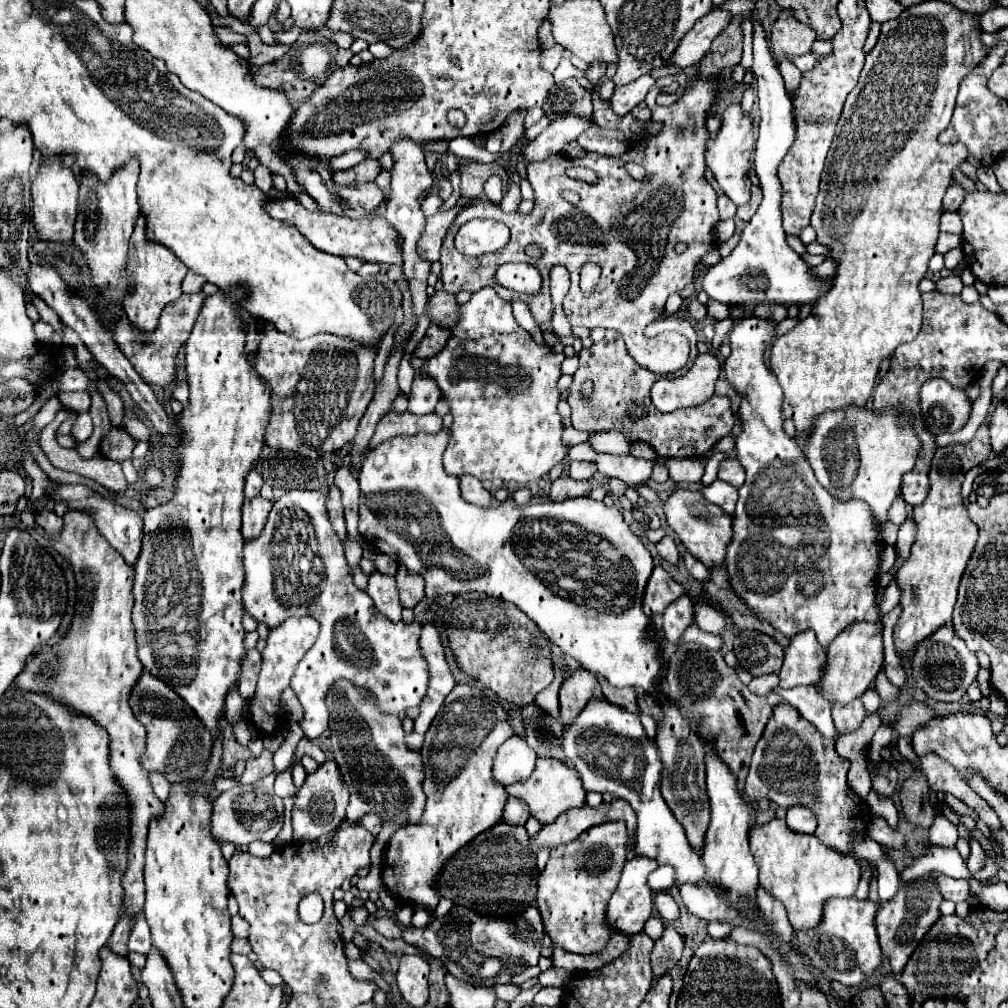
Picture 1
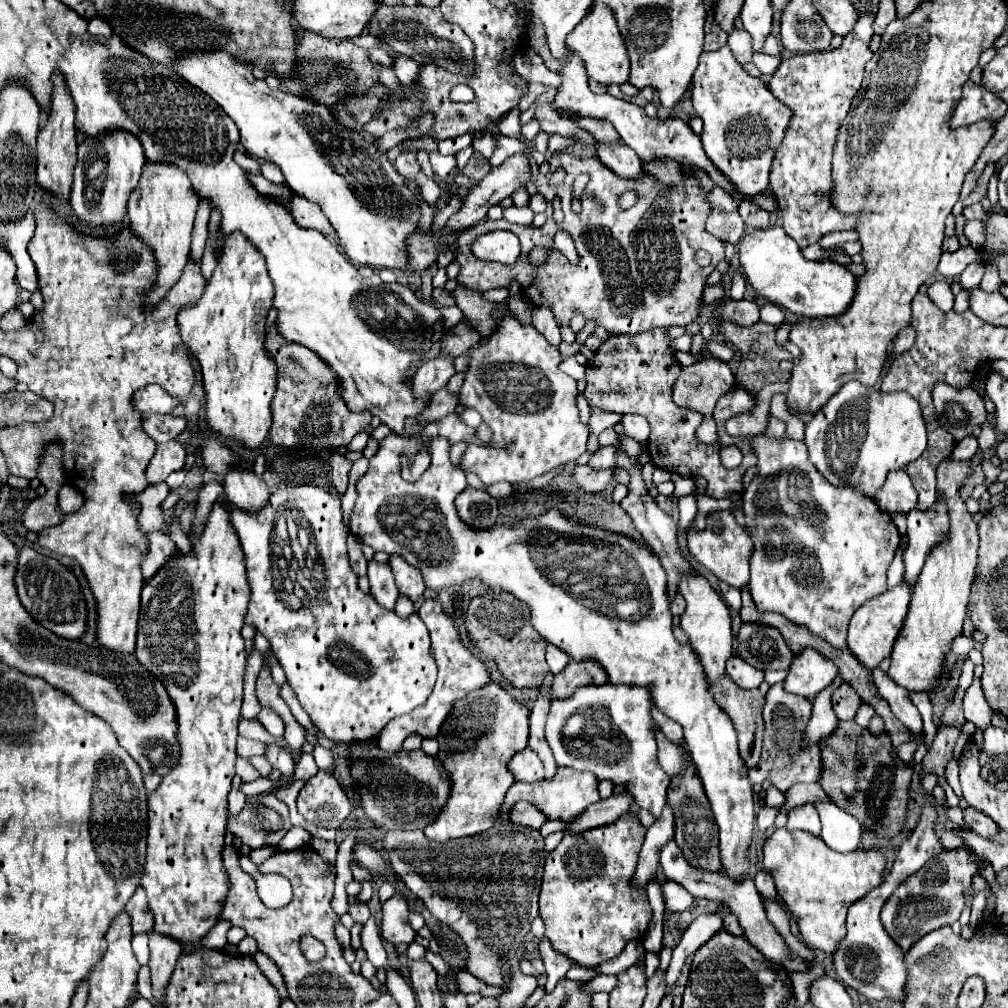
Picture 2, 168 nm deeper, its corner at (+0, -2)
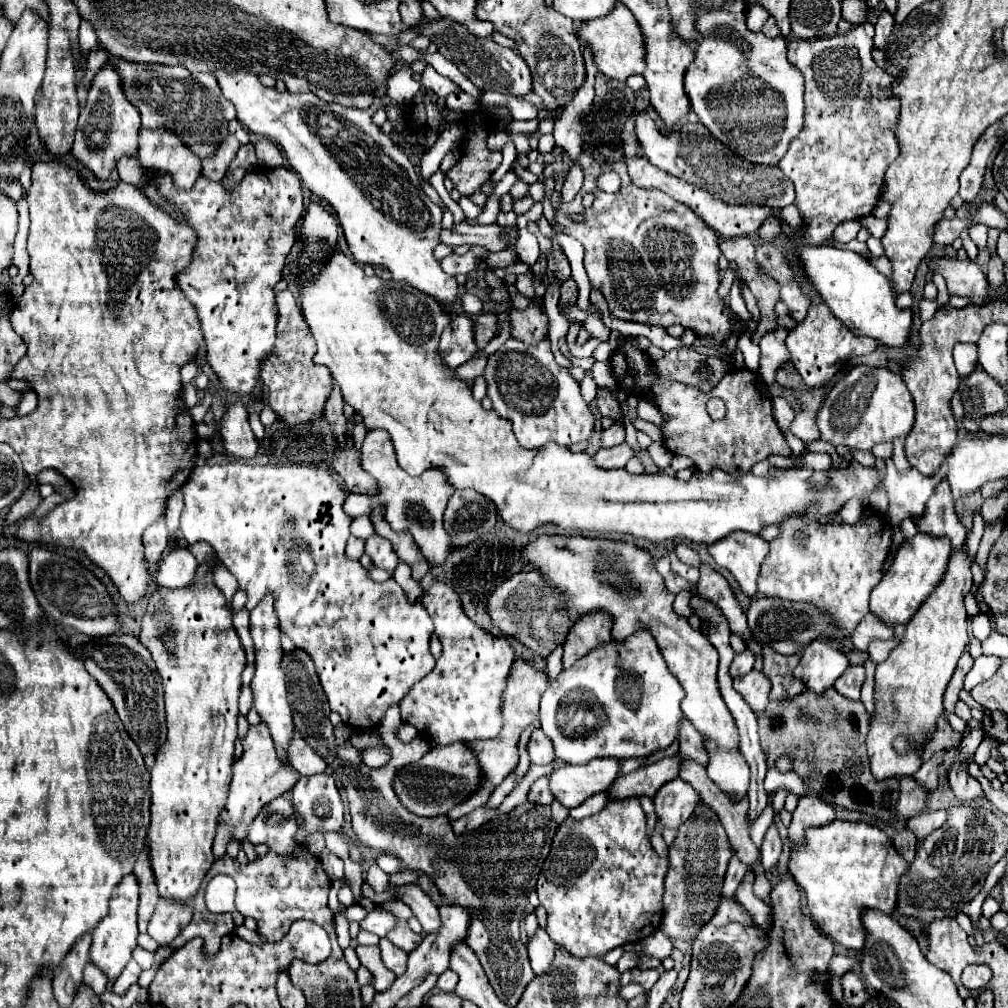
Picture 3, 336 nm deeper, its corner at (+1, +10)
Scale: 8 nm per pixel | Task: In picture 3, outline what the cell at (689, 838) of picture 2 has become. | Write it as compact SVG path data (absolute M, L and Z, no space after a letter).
M701 804L697 812L679 828L677 838L669 846L669 872L665 876L665 896L663 896L663 924L661 930L667 936L691 938L697 936L703 924L707 924L721 900L723 876L731 860L731 848L727 834L717 818L717 814Z

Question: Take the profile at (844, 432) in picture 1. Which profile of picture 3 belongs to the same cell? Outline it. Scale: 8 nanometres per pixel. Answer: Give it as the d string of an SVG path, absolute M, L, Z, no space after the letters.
M855 366L843 380L839 380L833 390L823 400L817 412L817 428L823 442L831 442L833 446L855 446L861 450L871 450L871 446L879 442L893 442L895 438L909 436L915 424L915 404L913 396L907 390L907 384L901 380L899 374L887 368L871 368L871 366Z

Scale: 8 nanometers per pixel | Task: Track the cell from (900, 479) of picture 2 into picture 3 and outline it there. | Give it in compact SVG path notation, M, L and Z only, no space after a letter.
M885 442L885 444L877 444L871 448L871 452L875 454L875 458L879 460L891 460L893 458L893 444Z

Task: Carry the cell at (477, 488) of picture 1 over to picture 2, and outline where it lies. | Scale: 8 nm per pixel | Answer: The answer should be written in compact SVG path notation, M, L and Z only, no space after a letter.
M468 486L456 496L454 506L460 520L474 530L490 530L492 526L496 526L498 500L484 490L476 490Z

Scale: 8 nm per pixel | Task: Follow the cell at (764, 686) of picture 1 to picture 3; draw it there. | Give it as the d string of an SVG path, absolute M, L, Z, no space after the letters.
M747 650L747 652L741 652L735 656L731 668L729 668L729 674L735 678L735 676L743 676L745 672L751 672L753 670L753 664L755 664L755 656Z

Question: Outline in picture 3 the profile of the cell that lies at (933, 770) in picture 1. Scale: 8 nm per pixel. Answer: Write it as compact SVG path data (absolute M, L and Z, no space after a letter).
M867 614L861 620L861 624L855 628L855 632L853 632L853 644L855 644L855 648L867 652L869 642L877 640L877 638L879 640L891 640L893 638L893 630L887 628L887 626L881 626L881 622L875 616Z

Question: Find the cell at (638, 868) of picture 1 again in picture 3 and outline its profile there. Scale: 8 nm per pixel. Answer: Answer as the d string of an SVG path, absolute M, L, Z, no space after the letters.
M681 778L669 780L669 784L663 784L653 796L657 822L663 828L679 828L695 810L695 806L701 802L701 796Z

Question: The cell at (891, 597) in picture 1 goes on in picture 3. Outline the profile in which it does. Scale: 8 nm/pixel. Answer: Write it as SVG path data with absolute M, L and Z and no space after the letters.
M941 484L941 488L933 492L929 500L929 512L925 512L921 520L913 520L913 522L919 532L927 534L927 528L929 528L929 536L949 538L953 548L959 548L967 538L967 530L955 514L953 494L949 492L949 484Z

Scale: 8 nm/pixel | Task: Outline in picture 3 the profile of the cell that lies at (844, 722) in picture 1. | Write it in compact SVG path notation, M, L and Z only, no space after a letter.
M849 666L847 672L843 672L843 676L837 680L837 684L833 688L849 700L859 700L859 690L861 690L863 680L865 680L865 668L863 666Z

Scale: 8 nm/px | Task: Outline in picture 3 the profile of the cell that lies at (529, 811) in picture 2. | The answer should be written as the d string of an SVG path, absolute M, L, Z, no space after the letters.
M547 776L539 778L539 780L531 786L531 790L529 790L529 794L527 794L527 800L533 802L533 804L541 804L541 806L549 806L549 804L553 802L553 796L551 796L551 792L549 792Z

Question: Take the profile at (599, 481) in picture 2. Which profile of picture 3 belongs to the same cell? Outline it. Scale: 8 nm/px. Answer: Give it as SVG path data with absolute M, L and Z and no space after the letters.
M623 442L623 444L613 446L613 448L601 448L593 456L593 460L597 460L597 466L611 470L611 468L623 468L631 456L633 456L633 450Z

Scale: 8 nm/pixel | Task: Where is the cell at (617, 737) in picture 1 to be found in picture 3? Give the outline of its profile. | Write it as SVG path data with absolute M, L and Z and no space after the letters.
M635 632L633 636L629 636L625 642L617 644L617 642L609 642L601 648L595 648L593 652L589 652L587 656L583 656L577 664L573 664L571 668L563 670L559 674L559 678L545 690L545 694L541 696L541 730L549 736L549 740L553 742L553 748L555 748L555 756L559 762L565 762L565 764L587 764L589 760L593 758L619 758L619 760L627 760L627 758L643 758L647 756L647 752L655 752L655 750L661 750L661 748L667 748L673 744L673 736L677 736L677 728L679 728L679 720L683 716L679 704L681 700L685 698L685 690L683 686L679 684L679 680L669 672L653 636L649 632Z

